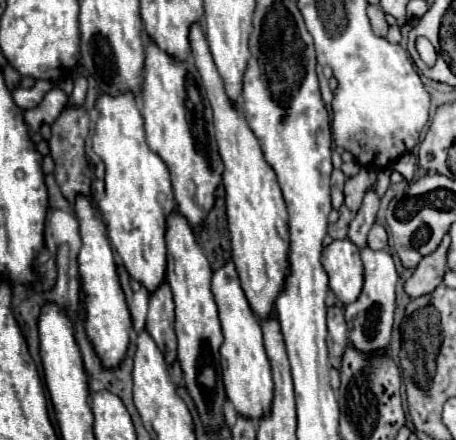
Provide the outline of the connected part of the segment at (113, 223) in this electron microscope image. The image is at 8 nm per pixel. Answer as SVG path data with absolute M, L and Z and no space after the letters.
M131 91L117 97L101 93L97 99L99 119L93 137L93 151L105 163L105 197L99 201L99 211L109 229L109 241L121 257L127 273L139 281L149 293L153 293L163 281L167 271L165 229L167 215L175 209L171 179L167 165L147 149L143 133L143 117L137 107L137 99Z

